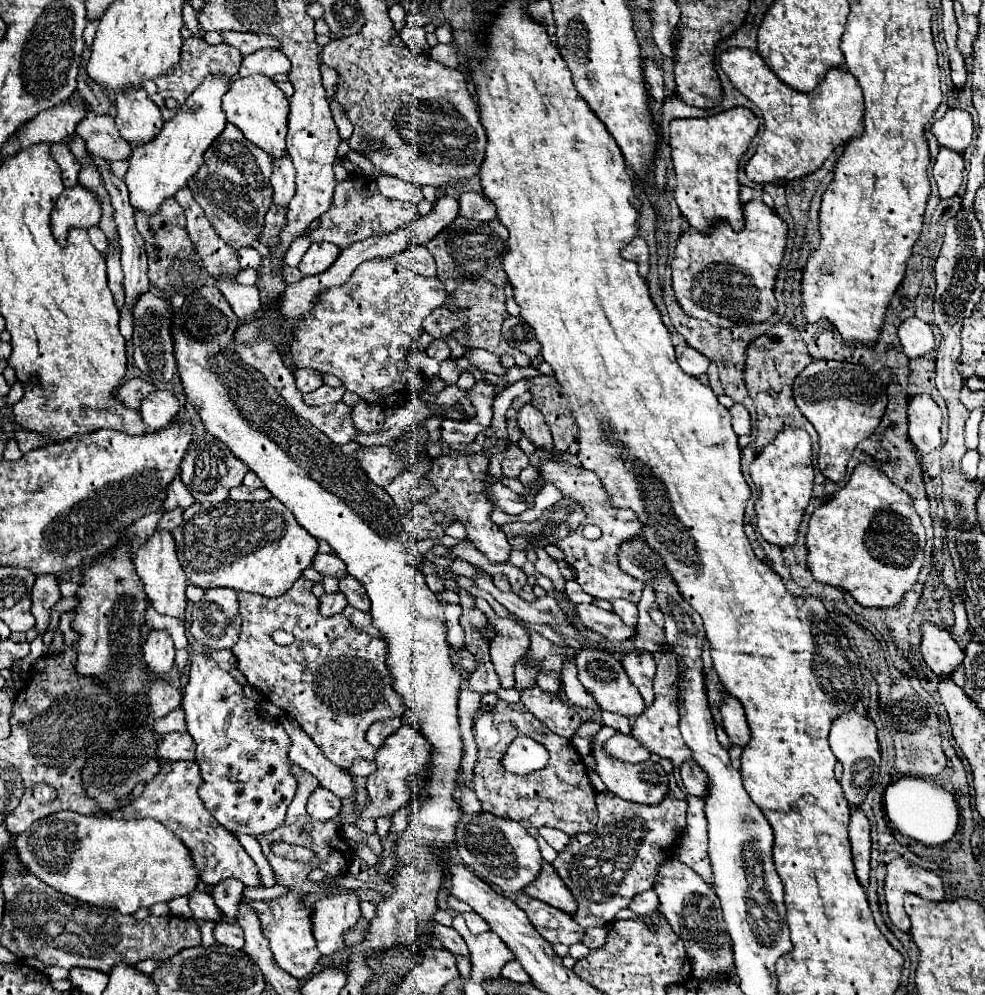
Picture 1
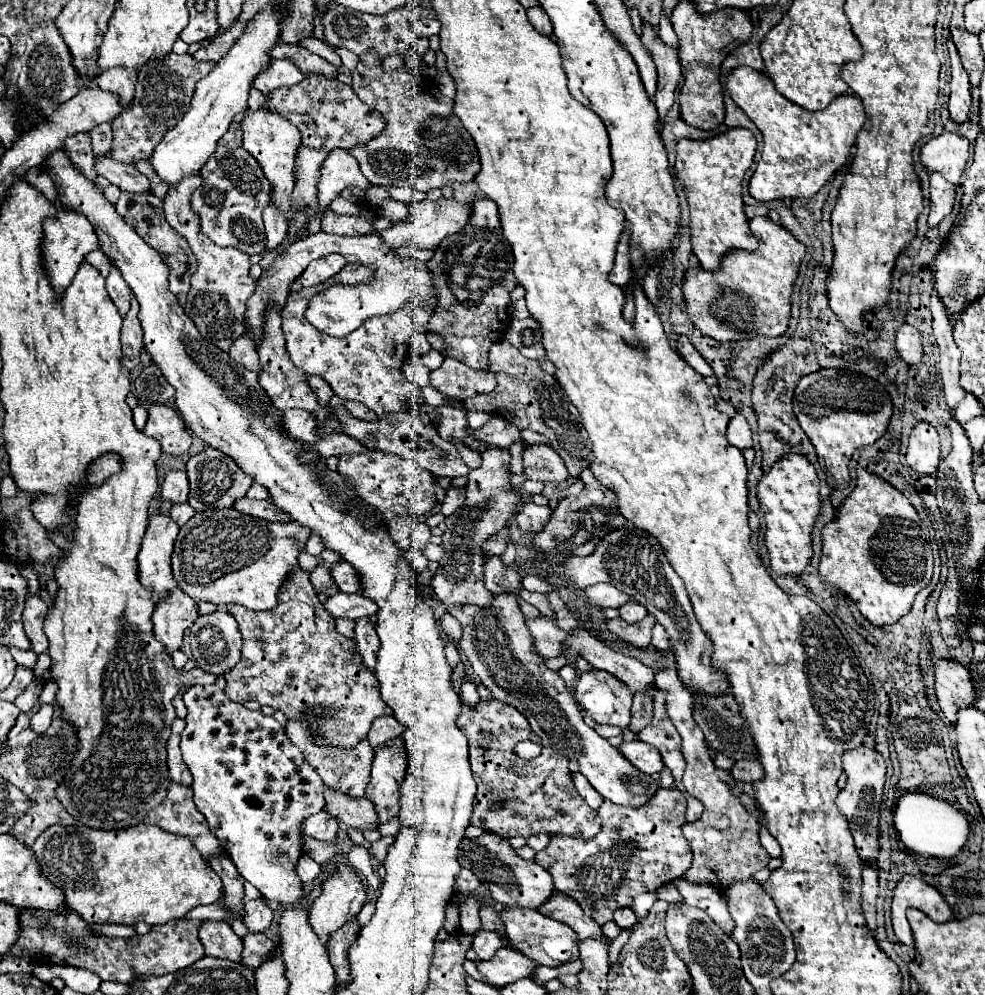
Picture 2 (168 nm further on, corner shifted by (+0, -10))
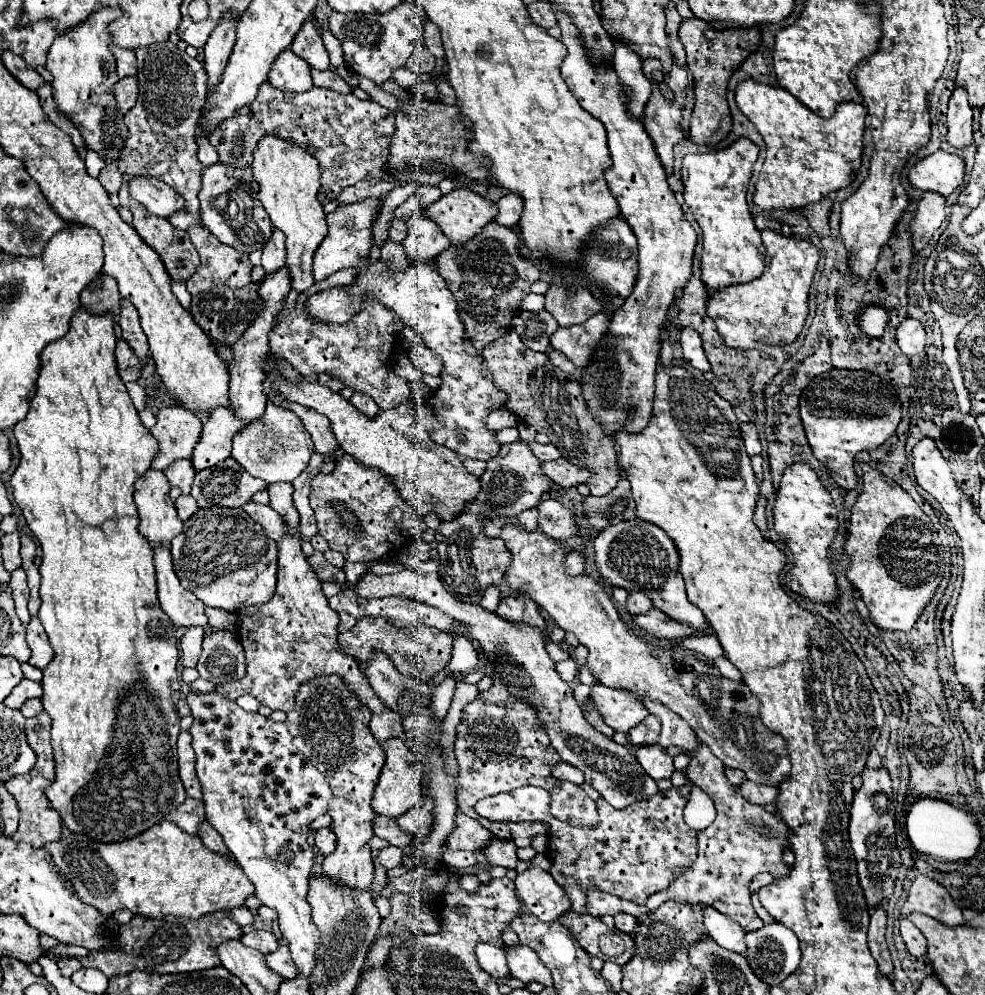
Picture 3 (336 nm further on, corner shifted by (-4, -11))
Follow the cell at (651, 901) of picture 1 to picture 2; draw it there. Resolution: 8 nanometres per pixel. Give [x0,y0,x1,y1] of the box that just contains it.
[615,908,637,928]

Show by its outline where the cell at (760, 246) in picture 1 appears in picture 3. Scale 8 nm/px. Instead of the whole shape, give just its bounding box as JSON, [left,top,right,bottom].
[707,229,819,349]

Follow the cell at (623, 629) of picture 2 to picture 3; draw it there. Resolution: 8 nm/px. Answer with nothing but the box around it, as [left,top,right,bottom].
[633,607,701,641]

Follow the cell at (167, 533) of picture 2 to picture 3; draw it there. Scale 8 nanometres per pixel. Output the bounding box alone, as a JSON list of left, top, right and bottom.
[135,469,183,547]

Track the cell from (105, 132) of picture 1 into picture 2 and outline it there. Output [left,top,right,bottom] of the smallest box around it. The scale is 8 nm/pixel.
[95,154,149,192]

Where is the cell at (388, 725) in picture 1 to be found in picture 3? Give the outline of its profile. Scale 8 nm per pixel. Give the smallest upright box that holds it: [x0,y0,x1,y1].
[369,709,403,743]

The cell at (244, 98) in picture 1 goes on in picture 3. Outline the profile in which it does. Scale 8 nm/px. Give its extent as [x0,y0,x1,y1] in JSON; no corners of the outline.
[253,137,327,291]

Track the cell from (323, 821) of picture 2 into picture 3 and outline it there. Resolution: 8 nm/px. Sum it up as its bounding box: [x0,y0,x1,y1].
[315,829,335,855]

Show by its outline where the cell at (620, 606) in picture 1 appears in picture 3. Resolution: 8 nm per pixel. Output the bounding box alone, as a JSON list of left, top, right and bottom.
[627,591,653,615]

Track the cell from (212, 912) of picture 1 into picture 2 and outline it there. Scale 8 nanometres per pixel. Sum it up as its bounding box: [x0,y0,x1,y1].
[199,920,241,962]

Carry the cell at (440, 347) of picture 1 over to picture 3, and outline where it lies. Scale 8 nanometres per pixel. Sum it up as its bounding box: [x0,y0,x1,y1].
[409,343,441,375]

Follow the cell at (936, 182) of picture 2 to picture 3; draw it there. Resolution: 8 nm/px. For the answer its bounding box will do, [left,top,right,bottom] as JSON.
[911,193,945,253]

